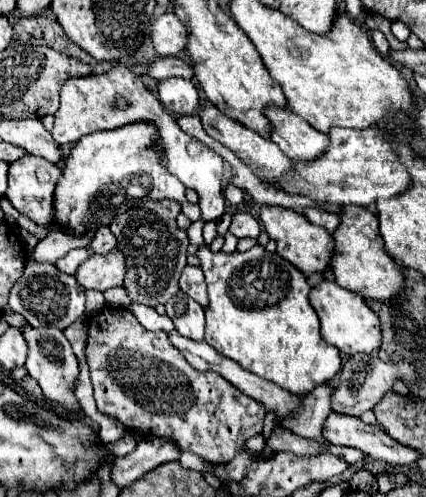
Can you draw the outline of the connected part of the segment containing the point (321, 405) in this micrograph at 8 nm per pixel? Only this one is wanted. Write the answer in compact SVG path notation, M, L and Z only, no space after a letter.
M329 383L315 387L309 395L303 397L303 405L295 413L295 417L291 421L287 421L287 427L295 435L329 445L329 441L325 441L321 435L321 425L325 423L325 419L331 413L331 403L329 403L331 393L333 393L333 387Z

